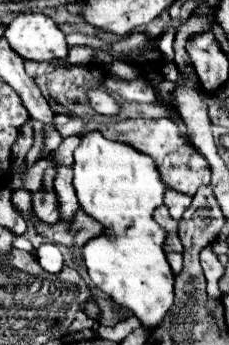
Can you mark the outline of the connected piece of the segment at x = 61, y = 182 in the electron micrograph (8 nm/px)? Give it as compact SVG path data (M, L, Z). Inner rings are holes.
M65 166L57 168L55 192L57 192L57 200L59 200L61 218L71 220L75 210L79 208L79 202L75 198L75 190L73 190L73 170L71 168L65 168Z

